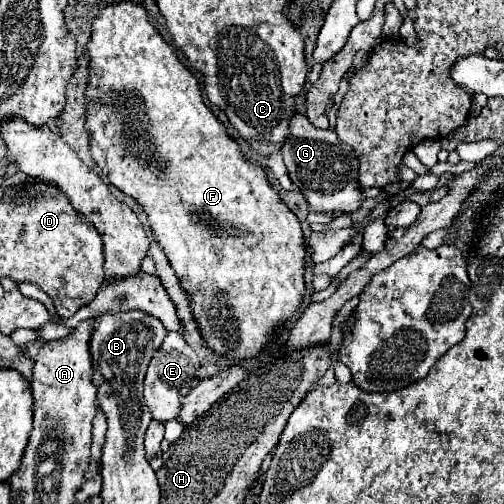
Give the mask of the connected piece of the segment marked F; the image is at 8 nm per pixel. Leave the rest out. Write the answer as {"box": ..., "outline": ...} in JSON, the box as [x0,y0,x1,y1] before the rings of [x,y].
{"box":[85,2,305,358],"outline":[[[119,2],[115,6],[107,6],[93,22],[91,26],[91,38],[87,44],[89,52],[89,82],[85,86],[85,126],[87,134],[91,138],[89,150],[93,160],[99,164],[101,172],[109,178],[109,182],[125,192],[127,196],[135,198],[143,210],[147,212],[149,226],[153,230],[155,240],[163,248],[165,256],[169,258],[171,268],[175,270],[179,284],[183,290],[191,296],[191,308],[193,316],[197,320],[197,326],[201,330],[201,336],[205,338],[207,346],[219,354],[231,356],[231,358],[251,358],[255,356],[265,342],[275,334],[277,326],[283,324],[293,316],[293,312],[299,308],[303,292],[305,292],[305,280],[303,280],[303,264],[305,264],[305,240],[303,230],[297,220],[297,216],[287,208],[287,204],[281,200],[279,192],[267,178],[267,170],[261,164],[249,162],[243,156],[243,150],[235,138],[227,134],[227,126],[213,114],[213,110],[203,102],[203,92],[199,86],[199,80],[183,66],[183,62],[177,58],[177,52],[173,46],[169,46],[163,36],[157,32],[157,28],[149,22],[147,10],[141,4],[135,2]]]}

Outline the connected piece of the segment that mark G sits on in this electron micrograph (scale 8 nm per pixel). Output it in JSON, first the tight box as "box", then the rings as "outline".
{"box":[281,112,361,212],"outline":[[[295,112],[289,120],[289,136],[281,148],[283,160],[293,184],[307,198],[315,212],[353,212],[359,208],[361,186],[357,182],[359,162],[353,150],[339,142],[333,130],[315,128],[305,114]]]}

